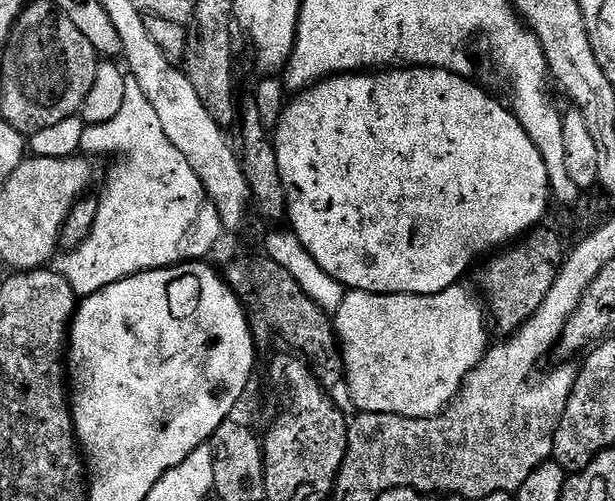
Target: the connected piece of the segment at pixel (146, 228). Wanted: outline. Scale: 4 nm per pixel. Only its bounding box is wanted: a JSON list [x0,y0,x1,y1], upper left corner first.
[55,75,223,298]

